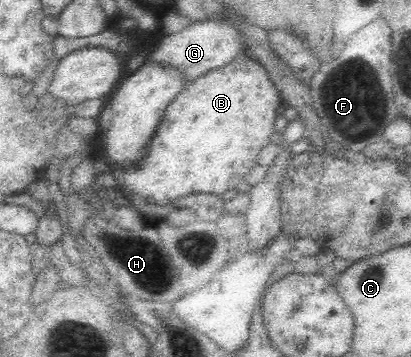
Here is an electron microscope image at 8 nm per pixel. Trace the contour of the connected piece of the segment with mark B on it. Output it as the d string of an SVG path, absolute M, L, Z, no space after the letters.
M249 55L209 71L187 83L167 106L149 151L137 165L113 165L119 188L134 207L138 203L167 207L187 195L227 197L245 183L260 152L277 138L274 128L281 104L277 86Z

